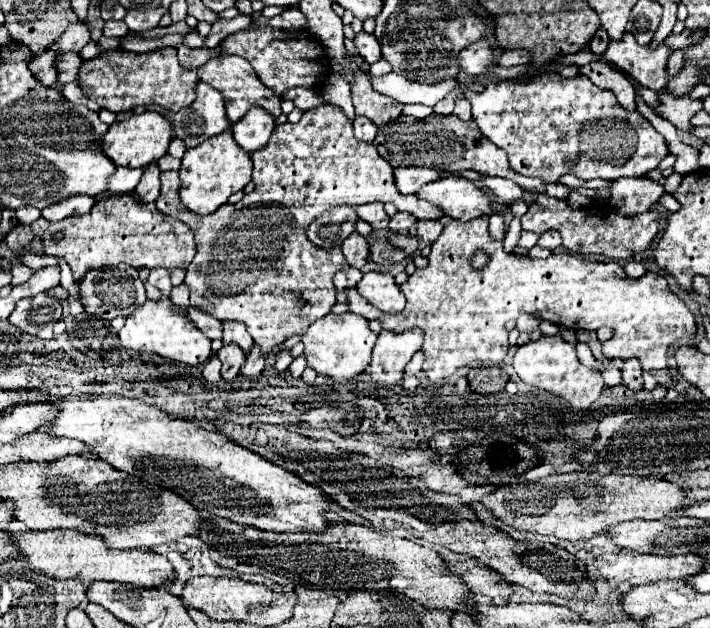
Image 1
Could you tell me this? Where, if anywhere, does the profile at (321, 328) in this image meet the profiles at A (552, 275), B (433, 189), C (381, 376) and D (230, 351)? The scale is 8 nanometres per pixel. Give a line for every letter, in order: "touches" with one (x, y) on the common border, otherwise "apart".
A: touches (361, 315)
B: apart
C: touches (371, 352)
D: apart

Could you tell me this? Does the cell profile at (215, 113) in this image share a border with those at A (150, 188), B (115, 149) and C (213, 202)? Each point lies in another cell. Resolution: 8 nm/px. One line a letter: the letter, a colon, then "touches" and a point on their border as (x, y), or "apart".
A: apart
B: touches (172, 130)
C: touches (208, 138)

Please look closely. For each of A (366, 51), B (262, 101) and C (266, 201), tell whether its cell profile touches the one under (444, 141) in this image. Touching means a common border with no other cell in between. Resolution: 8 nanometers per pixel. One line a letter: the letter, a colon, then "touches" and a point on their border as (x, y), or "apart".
A: apart
B: apart
C: touches (382, 156)

